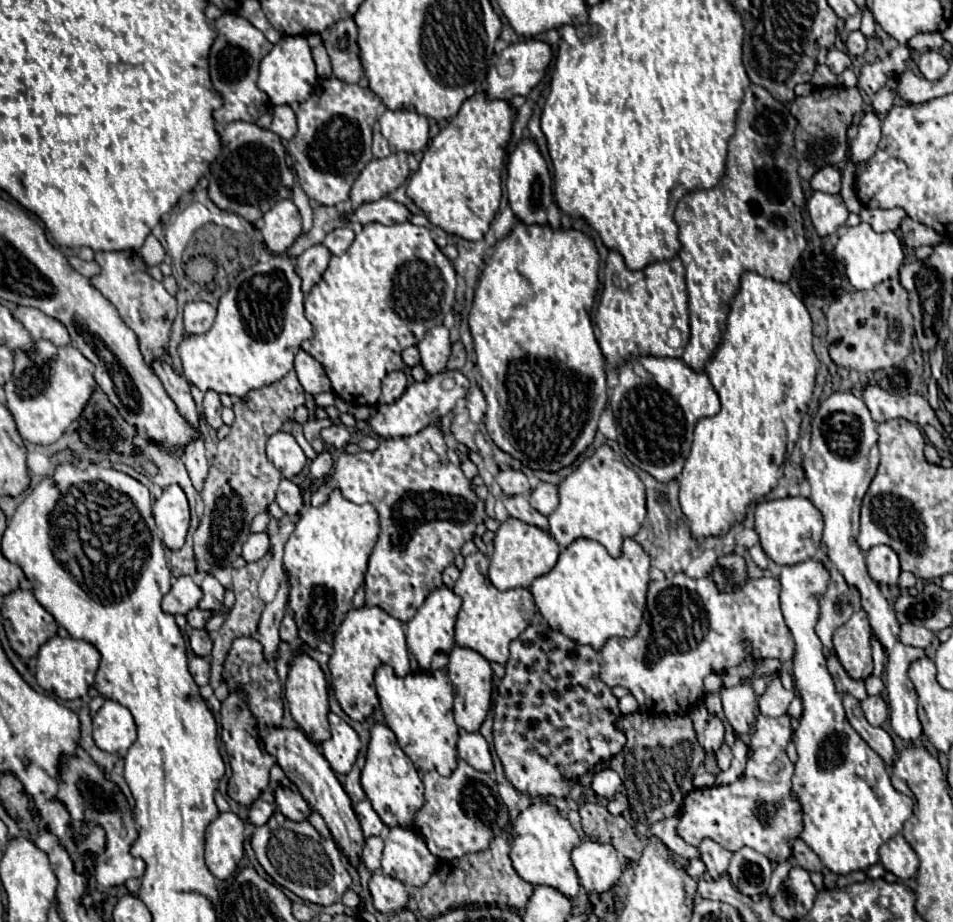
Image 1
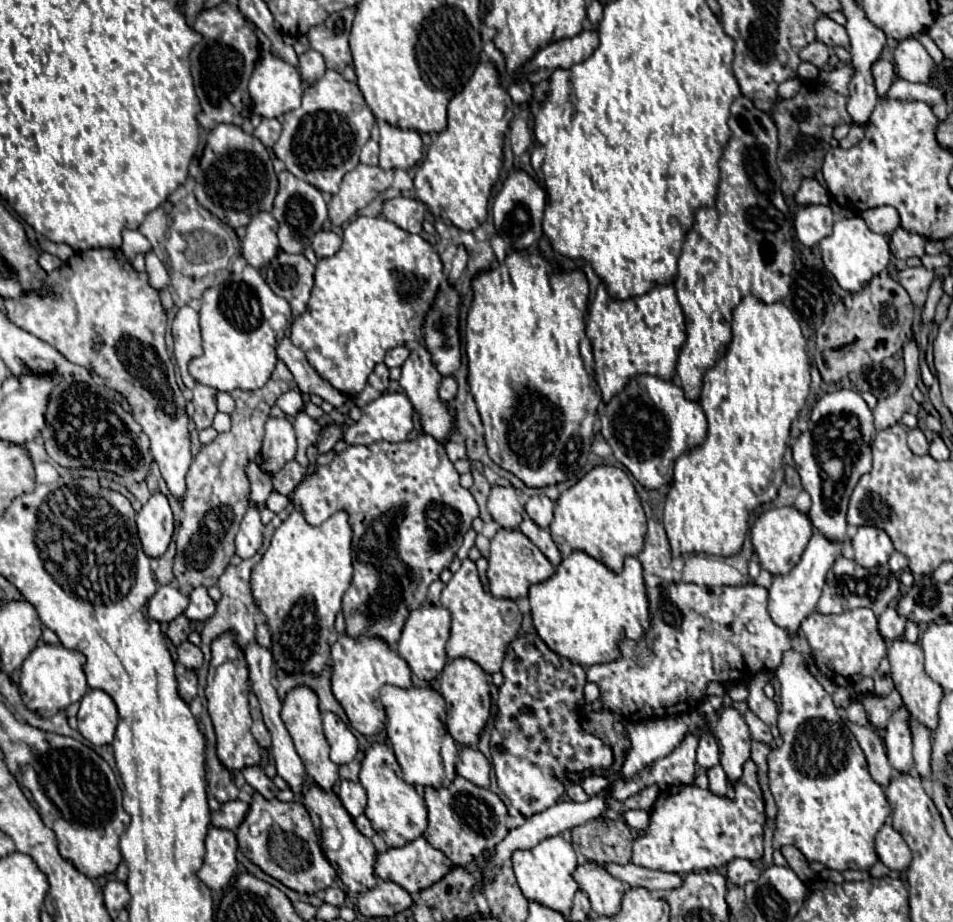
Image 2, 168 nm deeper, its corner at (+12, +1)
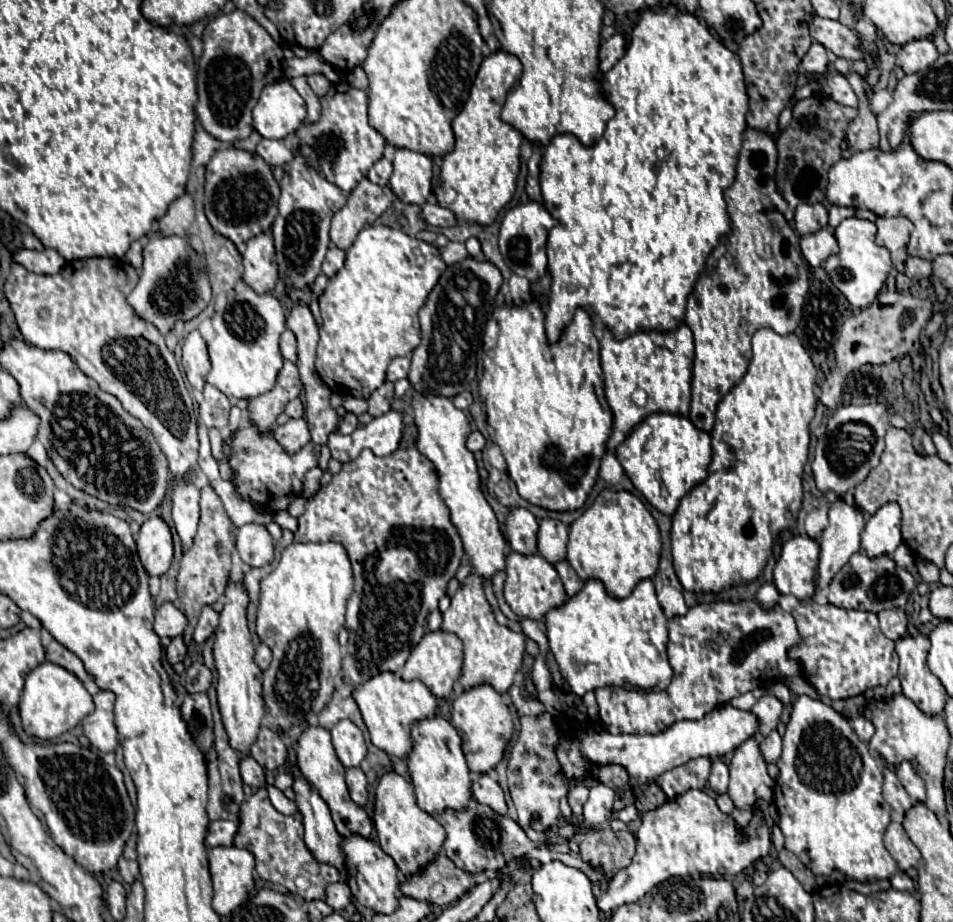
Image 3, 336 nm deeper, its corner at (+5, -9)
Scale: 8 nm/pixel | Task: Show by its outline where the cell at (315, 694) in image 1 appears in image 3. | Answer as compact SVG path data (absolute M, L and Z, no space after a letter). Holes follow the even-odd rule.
M304 728L302 736L298 738L298 748L296 748L296 758L298 758L298 768L304 776L304 780L320 794L320 798L328 804L330 812L332 812L332 820L336 824L336 830L342 836L364 836L368 838L372 834L372 820L368 818L366 810L360 808L356 802L352 802L346 782L344 782L344 766L342 762L338 762L338 756L334 752L332 746L332 738L330 732L324 728Z

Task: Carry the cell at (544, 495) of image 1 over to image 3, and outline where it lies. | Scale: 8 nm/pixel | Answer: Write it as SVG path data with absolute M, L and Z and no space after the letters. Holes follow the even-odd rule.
M540 520L538 530L538 552L550 562L558 562L558 558L566 558L566 538L568 538L568 526L560 520Z

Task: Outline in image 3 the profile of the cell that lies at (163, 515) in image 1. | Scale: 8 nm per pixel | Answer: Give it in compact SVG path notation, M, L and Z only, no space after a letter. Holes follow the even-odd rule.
M148 518L138 532L138 558L148 576L162 576L172 564L172 534L162 518Z

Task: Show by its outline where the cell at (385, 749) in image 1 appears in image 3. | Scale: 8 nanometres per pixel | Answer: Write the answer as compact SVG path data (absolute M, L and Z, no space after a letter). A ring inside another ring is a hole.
M388 772L380 778L376 788L376 804L374 804L374 828L378 834L380 848L392 856L400 872L410 878L412 874L420 872L428 862L432 862L438 852L442 850L446 832L442 824L418 808L414 788L408 780L398 776L396 772Z

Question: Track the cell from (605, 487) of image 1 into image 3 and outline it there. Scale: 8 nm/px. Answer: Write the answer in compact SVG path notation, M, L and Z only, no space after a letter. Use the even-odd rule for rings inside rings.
M602 490L594 504L570 526L566 560L582 582L600 580L612 598L626 598L640 580L654 578L662 540L648 508L630 492Z

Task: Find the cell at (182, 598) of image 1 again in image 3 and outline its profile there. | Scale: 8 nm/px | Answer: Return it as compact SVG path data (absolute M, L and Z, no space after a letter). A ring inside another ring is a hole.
M170 602L162 604L158 610L156 610L156 616L154 616L154 632L164 638L176 638L176 636L182 636L184 628L186 628L188 620L186 616Z

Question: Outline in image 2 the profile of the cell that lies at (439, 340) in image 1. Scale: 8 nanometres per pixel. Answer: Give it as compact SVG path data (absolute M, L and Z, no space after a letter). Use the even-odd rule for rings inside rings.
M419 342L409 358L405 360L405 364L401 366L401 378L399 378L399 384L401 388L407 392L409 400L413 402L415 410L421 414L421 426L427 434L431 434L435 440L443 442L447 440L447 434L449 434L449 428L451 428L451 416L447 414L447 406L439 400L437 396L437 388L439 388L439 382L441 382L441 374L437 372L437 368L433 366L433 360L431 360L431 352L427 352L427 346L423 342Z

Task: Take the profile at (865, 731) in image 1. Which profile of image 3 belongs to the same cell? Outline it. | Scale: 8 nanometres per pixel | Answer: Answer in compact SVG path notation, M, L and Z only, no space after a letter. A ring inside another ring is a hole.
M884 768L884 798L898 816L904 816L914 806L912 798L906 794L904 786L890 768Z

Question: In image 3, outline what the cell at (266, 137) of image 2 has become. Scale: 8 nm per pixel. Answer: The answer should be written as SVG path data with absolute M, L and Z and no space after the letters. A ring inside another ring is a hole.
M262 140L256 154L262 156L268 166L282 166L292 158L292 152L284 146L284 140Z

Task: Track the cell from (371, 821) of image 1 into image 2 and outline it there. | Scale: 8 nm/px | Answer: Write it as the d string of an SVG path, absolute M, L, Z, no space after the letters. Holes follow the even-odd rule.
M341 780L341 784L339 784L339 794L337 794L337 796L341 798L341 804L343 804L345 810L351 814L351 818L361 816L361 814L365 812L367 794L365 794L365 790L363 790L361 784Z

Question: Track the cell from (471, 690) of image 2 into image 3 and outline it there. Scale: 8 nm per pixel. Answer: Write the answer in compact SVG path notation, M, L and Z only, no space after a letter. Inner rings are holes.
M476 686L472 690L466 690L460 698L456 698L454 712L452 712L452 724L462 736L462 750L464 750L468 768L476 774L490 772L498 766L514 734L512 714L508 706L504 704L502 696L492 686Z

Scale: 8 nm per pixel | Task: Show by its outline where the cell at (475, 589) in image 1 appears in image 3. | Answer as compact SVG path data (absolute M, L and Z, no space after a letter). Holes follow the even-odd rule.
M470 574L458 592L452 598L450 608L442 614L442 630L456 634L464 644L464 668L460 676L460 684L464 690L474 686L488 684L498 694L510 690L516 674L522 668L524 658L524 634L512 632L508 626L500 626L492 614L492 608L484 596L482 580L476 574Z

